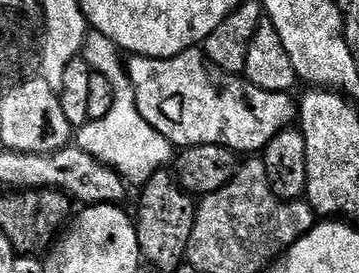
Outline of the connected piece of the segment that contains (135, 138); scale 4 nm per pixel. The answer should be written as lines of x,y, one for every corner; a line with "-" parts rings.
87,32
80,56
89,63
94,72
104,75
104,79
112,83
114,98
112,111
108,111
104,119
90,121
83,129
77,130
77,148
83,149
109,169
115,169
131,186
141,187
148,179
152,179
152,175
163,172
169,166
166,165
169,161
171,164
175,160
176,147
140,115
136,107
134,88
126,73
123,54
118,46
112,43
112,39
102,33

